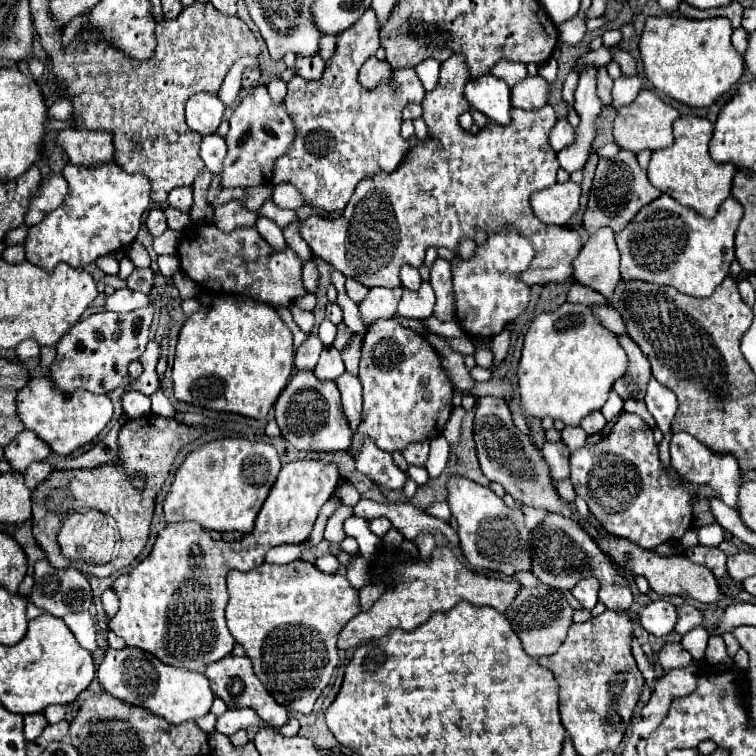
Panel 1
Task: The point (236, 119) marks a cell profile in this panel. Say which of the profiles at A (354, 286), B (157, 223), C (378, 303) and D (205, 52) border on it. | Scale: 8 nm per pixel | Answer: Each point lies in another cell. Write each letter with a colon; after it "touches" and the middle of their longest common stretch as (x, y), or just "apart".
A: apart
B: apart
C: apart
D: apart

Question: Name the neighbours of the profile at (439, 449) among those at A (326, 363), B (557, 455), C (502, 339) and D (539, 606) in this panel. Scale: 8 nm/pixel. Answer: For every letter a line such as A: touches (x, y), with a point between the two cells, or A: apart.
A: apart
B: apart
C: apart
D: apart

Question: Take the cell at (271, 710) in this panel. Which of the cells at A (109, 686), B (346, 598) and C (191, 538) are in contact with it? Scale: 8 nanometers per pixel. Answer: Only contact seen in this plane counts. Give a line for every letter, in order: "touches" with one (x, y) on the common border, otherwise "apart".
A: touches (209, 684)
B: touches (263, 684)
C: touches (215, 660)

